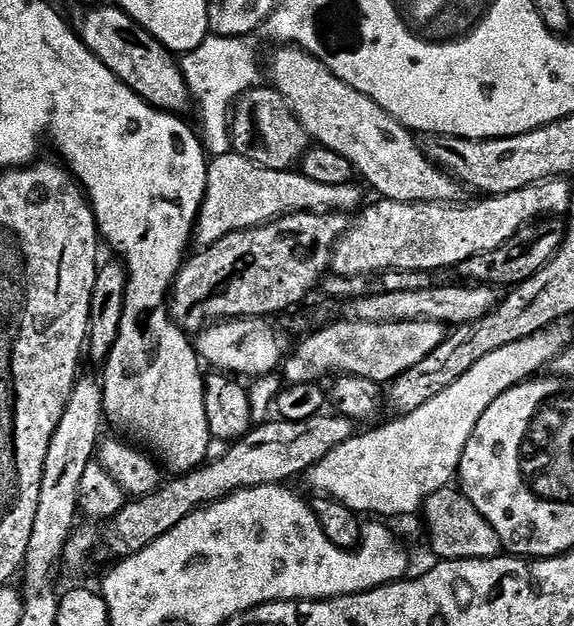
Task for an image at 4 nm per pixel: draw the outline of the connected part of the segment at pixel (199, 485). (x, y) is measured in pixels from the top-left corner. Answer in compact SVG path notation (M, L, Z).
M318 415L302 421L266 419L254 424L243 440L234 441L226 448L229 450L222 457L214 456L198 469L169 479L173 481L166 480L158 485L154 493L130 500L122 512L108 522L109 530L105 535L110 549L118 553L118 558L124 559L130 553L143 551L143 547L167 535L171 527L183 523L187 515L212 505L214 501L222 501L241 489L289 483L292 477L306 474L310 467L323 459L323 455L329 455L335 447L339 447L339 443L347 443L347 439L355 436L354 422L348 417L325 416Z

